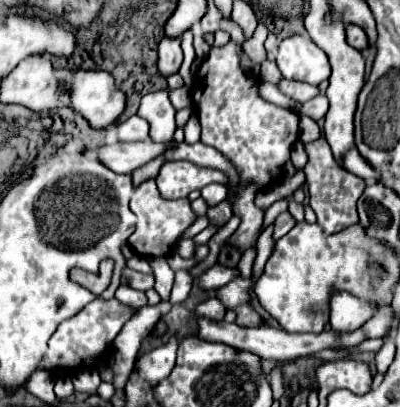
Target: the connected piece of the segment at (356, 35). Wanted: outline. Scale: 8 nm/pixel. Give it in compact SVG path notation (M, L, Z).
M347 25L345 31L347 31L347 43L351 47L355 47L359 51L367 47L367 35L365 35L365 31L359 25Z

